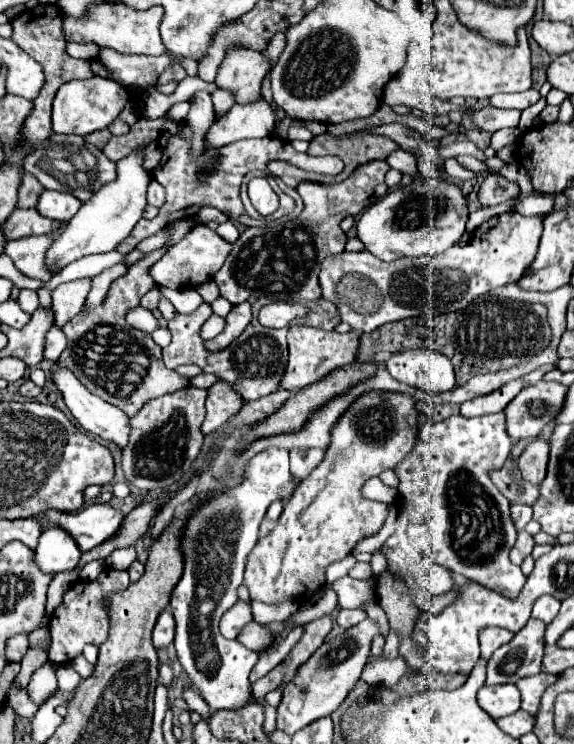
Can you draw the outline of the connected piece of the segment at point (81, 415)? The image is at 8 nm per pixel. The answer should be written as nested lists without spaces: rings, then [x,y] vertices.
[[[54,362],[52,372],[54,372],[54,382],[56,382],[56,386],[60,388],[60,392],[62,392],[62,396],[64,396],[66,406],[70,408],[72,416],[80,422],[80,426],[82,426],[86,432],[90,432],[90,434],[94,434],[94,436],[100,436],[100,438],[116,444],[116,446],[122,450],[122,448],[128,444],[130,418],[128,418],[120,408],[116,408],[116,406],[100,400],[100,398],[94,396],[90,390],[82,388],[82,384],[78,384],[78,380],[74,380],[74,376],[70,376],[70,372],[66,372],[66,368],[58,368],[58,362]]]

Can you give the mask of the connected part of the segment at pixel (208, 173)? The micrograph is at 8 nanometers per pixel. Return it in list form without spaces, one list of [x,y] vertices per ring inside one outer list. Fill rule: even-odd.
[[[186,126],[186,132],[180,132],[178,136],[174,136],[170,140],[168,148],[164,150],[160,166],[154,168],[156,180],[166,190],[166,202],[164,202],[164,206],[160,208],[160,214],[154,220],[144,220],[142,218],[134,226],[132,234],[118,246],[118,252],[122,252],[122,254],[132,252],[144,238],[156,234],[162,226],[166,226],[166,224],[170,224],[174,220],[182,220],[182,218],[190,220],[204,206],[218,208],[220,212],[224,212],[226,216],[230,216],[232,220],[244,224],[244,226],[258,226],[258,220],[252,220],[244,212],[244,206],[240,202],[240,184],[242,184],[242,178],[248,172],[252,172],[252,170],[264,171],[268,166],[268,162],[272,162],[272,160],[284,160],[284,162],[290,162],[292,166],[300,166],[302,170],[316,172],[316,174],[328,174],[328,176],[336,176],[336,174],[340,174],[344,170],[342,160],[338,160],[336,156],[312,158],[308,154],[296,152],[290,146],[290,142],[280,140],[280,138],[272,138],[272,136],[256,138],[256,140],[238,140],[234,144],[228,144],[226,148],[220,148],[218,152],[206,150],[196,162],[192,162],[190,154],[188,154],[190,142],[192,142],[192,128],[190,126]]]

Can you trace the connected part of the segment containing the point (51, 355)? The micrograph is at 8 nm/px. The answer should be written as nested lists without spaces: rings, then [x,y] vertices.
[[[50,330],[46,334],[46,350],[44,350],[44,360],[58,360],[60,352],[66,348],[66,336],[62,330]]]

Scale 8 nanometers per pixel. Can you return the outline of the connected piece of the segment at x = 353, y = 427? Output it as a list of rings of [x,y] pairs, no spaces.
[[[370,392],[366,396],[360,396],[348,408],[342,420],[334,426],[332,444],[326,450],[322,464],[302,480],[300,488],[286,502],[278,526],[268,536],[258,540],[258,544],[252,548],[246,560],[244,586],[248,588],[252,601],[276,604],[286,598],[302,600],[304,594],[310,596],[318,592],[324,584],[326,566],[346,558],[360,540],[374,536],[382,528],[388,516],[388,506],[364,500],[360,496],[360,488],[368,478],[378,476],[388,468],[394,468],[394,464],[398,464],[398,460],[402,460],[402,456],[406,456],[410,448],[414,448],[416,434],[418,434],[418,410],[410,396]]]

